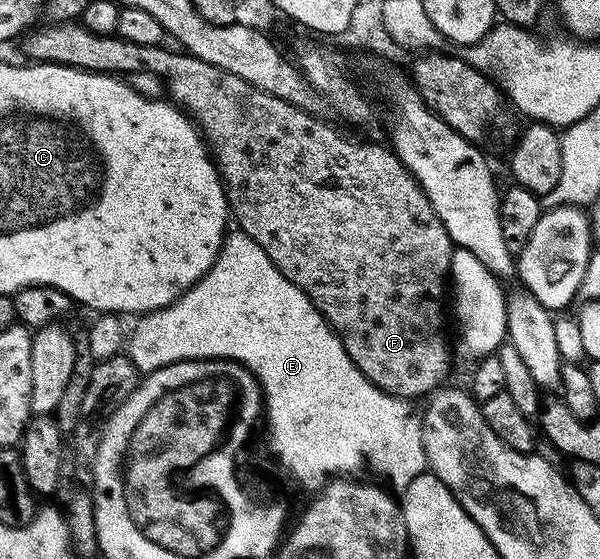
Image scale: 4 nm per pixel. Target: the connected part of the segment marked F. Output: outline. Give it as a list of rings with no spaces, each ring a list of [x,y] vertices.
[[[49,23],[43,29],[38,29],[39,27],[34,27],[29,30],[21,38],[20,44],[22,44],[22,53],[27,62],[30,63],[45,63],[48,65],[67,65],[73,69],[85,69],[88,73],[108,73],[111,75],[129,75],[131,73],[151,73],[157,77],[161,77],[162,84],[164,86],[165,92],[168,94],[169,100],[173,104],[177,105],[179,109],[185,111],[190,120],[198,126],[203,141],[206,142],[209,150],[210,156],[213,157],[215,165],[218,166],[218,176],[222,179],[222,187],[226,191],[226,203],[228,206],[229,216],[232,218],[241,232],[247,233],[253,241],[260,243],[260,251],[264,251],[264,255],[268,255],[268,259],[273,265],[275,265],[280,271],[280,275],[284,275],[289,279],[292,284],[296,287],[300,287],[304,292],[306,292],[306,297],[310,302],[318,308],[320,315],[329,324],[330,328],[334,330],[334,334],[340,339],[340,343],[344,347],[344,351],[348,351],[348,359],[352,359],[352,363],[356,363],[358,370],[364,374],[365,377],[369,379],[373,385],[380,387],[385,393],[390,393],[394,397],[404,397],[407,399],[415,399],[414,397],[425,398],[427,395],[433,394],[435,390],[443,384],[442,381],[446,377],[446,372],[450,369],[450,345],[446,342],[446,337],[442,334],[442,328],[446,325],[446,317],[442,314],[442,296],[447,296],[448,293],[448,274],[450,271],[450,260],[453,257],[455,251],[455,244],[450,240],[448,231],[444,227],[444,223],[440,223],[440,215],[436,215],[436,211],[432,207],[432,203],[428,199],[428,195],[422,190],[418,185],[418,181],[413,175],[410,174],[406,169],[406,164],[399,159],[397,153],[394,152],[393,148],[387,147],[385,144],[382,145],[365,145],[362,141],[353,141],[350,137],[345,137],[338,129],[333,129],[326,121],[321,121],[321,116],[315,115],[313,113],[306,113],[300,107],[296,107],[292,103],[288,103],[284,99],[276,99],[276,95],[268,95],[264,91],[260,91],[256,87],[252,87],[252,83],[248,83],[244,79],[240,79],[240,75],[232,75],[232,71],[224,71],[220,67],[212,67],[212,63],[204,63],[199,57],[192,57],[189,53],[185,51],[177,51],[178,53],[173,53],[172,50],[166,49],[165,44],[161,45],[141,45],[140,43],[132,43],[128,39],[119,37],[117,35],[96,35],[94,31],[88,31],[88,27],[84,27],[81,23]]]

